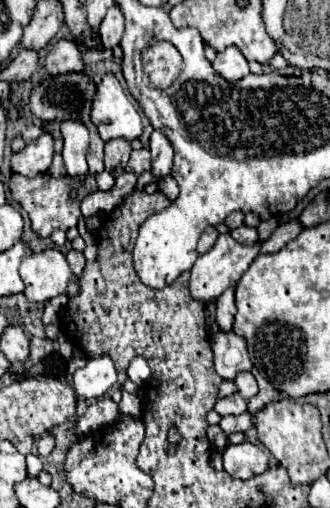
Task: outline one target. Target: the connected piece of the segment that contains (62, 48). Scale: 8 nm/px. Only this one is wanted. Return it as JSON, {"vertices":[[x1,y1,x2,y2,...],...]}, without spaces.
{"vertices":[[59,40,49,46,49,52,45,56,45,70,51,76,83,70,81,54,79,54,77,46,73,44,73,40]]}

